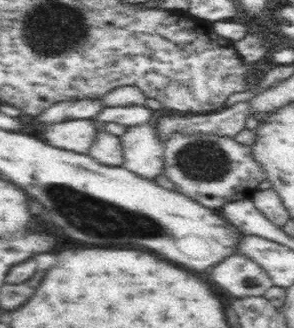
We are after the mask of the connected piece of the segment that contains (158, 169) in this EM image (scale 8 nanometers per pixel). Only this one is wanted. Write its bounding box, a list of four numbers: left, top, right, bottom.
[120,124,164,181]

